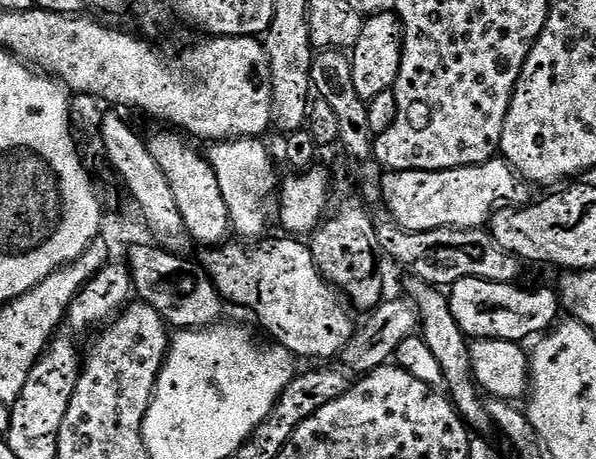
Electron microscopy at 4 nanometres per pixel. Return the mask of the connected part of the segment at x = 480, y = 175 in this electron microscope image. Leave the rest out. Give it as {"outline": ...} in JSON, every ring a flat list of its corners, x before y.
{"outline":[[496,156,485,164,453,168,452,170,392,170,381,178,381,202,387,205,390,221,396,222,402,230,429,232,437,228,461,228,477,230,486,227,500,204,523,204,528,201,528,183,522,181,511,165]]}

